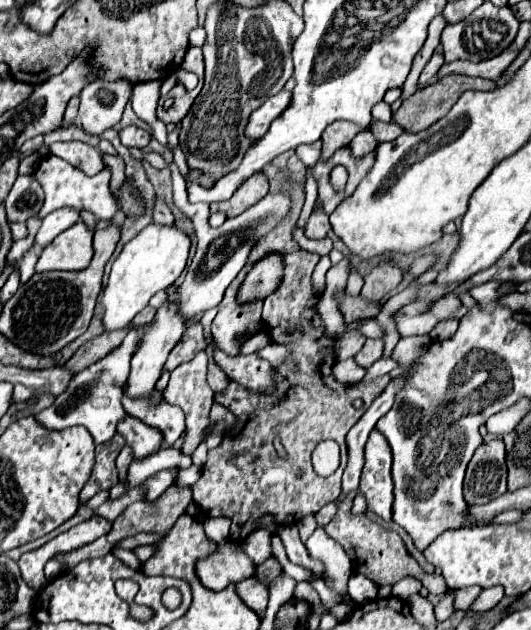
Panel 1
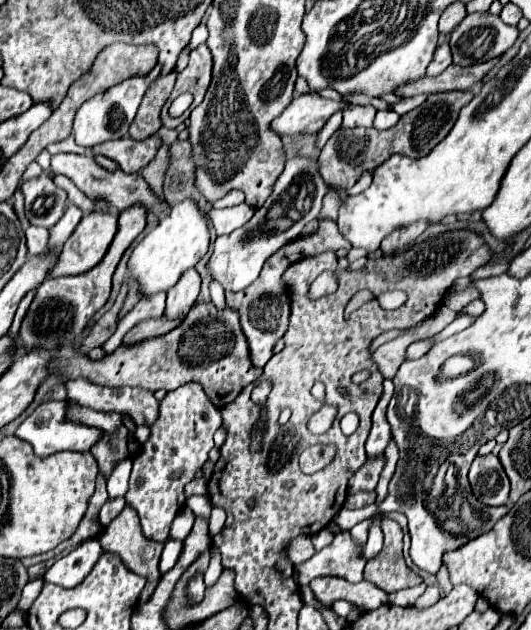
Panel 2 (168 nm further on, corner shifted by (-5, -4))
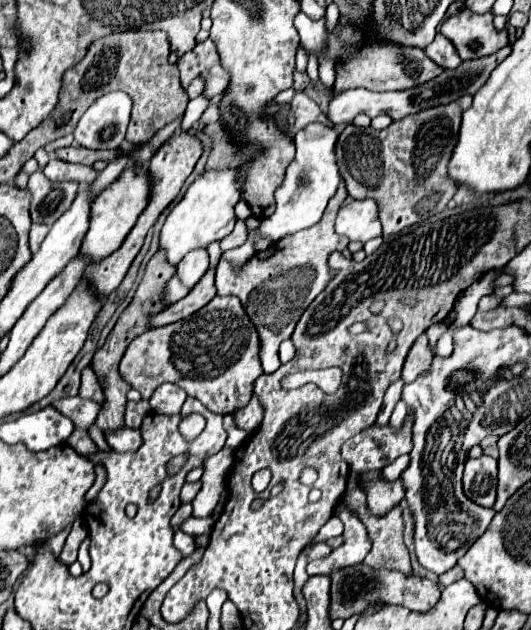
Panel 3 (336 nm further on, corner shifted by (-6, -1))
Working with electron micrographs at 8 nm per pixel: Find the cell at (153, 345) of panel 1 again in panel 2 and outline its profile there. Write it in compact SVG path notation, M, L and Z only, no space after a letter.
M190 268L180 276L180 280L168 290L168 300L166 300L166 316L178 318L186 316L196 302L200 292L200 274L196 268Z

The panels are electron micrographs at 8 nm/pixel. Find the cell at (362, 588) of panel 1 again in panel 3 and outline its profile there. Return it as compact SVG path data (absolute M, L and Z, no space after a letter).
M345 501L339 503L339 519L343 521L343 527L345 527L343 545L319 561L309 561L307 563L309 575L331 575L335 569L359 565L371 551L371 539L367 535L365 525L359 521L355 513L351 513Z

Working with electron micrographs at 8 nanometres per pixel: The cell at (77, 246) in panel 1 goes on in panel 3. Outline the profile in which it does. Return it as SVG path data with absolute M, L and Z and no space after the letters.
M133 167L123 171L123 175L113 185L109 185L101 195L97 195L97 199L91 203L89 229L87 229L87 235L83 237L79 255L87 257L89 261L101 261L101 259L109 257L115 249L119 249L119 245L123 243L123 239L135 225L139 213L145 209L147 197L149 197L147 169L143 169L139 173Z

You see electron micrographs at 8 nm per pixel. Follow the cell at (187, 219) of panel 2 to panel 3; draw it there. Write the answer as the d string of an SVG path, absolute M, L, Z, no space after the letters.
M223 169L223 171L205 171L199 179L191 183L183 199L167 215L163 229L159 233L159 249L165 251L169 265L177 265L189 251L203 249L213 241L221 241L233 231L233 225L237 221L233 205L241 199L241 187L235 181L237 171Z

